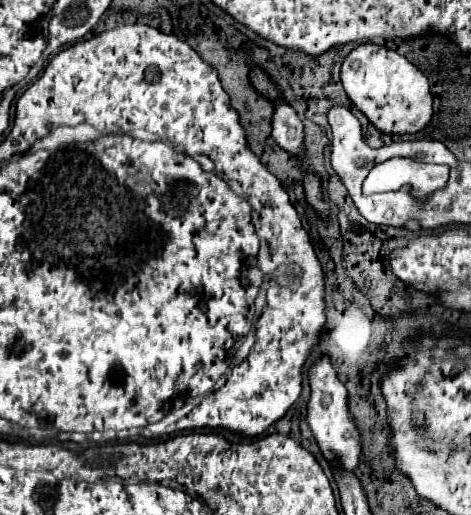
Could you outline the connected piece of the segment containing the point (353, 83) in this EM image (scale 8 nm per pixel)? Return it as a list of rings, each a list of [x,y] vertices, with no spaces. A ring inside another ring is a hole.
[[[365,43],[353,49],[341,65],[341,83],[349,99],[387,135],[417,133],[433,115],[433,97],[429,93],[427,77],[413,63],[387,47]]]

